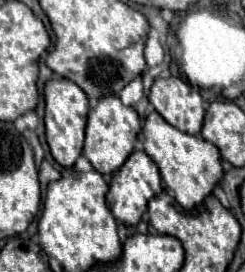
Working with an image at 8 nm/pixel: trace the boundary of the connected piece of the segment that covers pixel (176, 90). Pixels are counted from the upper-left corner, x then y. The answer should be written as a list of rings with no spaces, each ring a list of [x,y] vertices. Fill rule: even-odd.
[[[158,77],[148,95],[154,109],[176,129],[198,135],[202,129],[202,97],[180,77]]]

